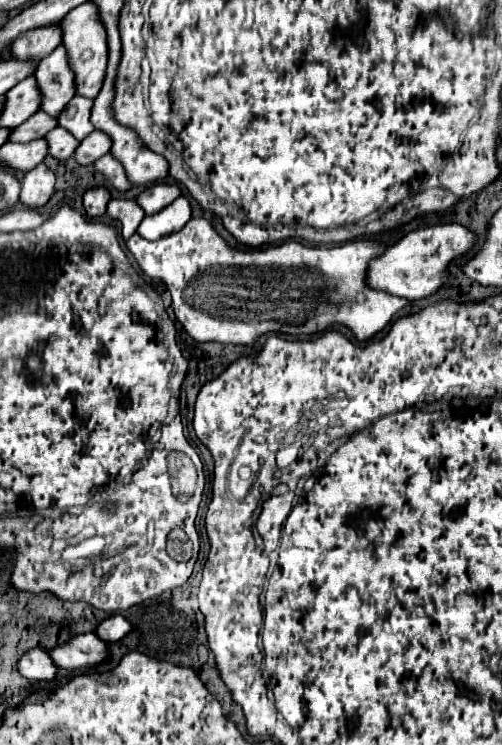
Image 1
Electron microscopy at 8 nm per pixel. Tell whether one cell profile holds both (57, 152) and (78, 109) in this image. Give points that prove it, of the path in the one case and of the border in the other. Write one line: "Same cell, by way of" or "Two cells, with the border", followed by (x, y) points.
Two cells, with the border (59, 126), (66, 129), (66, 131), (72, 133), (72, 135), (74, 135), (74, 137), (76, 137), (76, 139), (78, 139), (78, 141), (81, 142)

